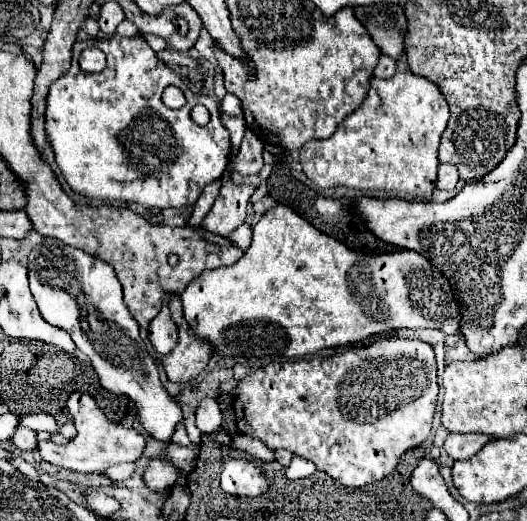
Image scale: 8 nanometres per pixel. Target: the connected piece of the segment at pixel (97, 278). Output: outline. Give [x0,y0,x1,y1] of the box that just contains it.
[28,239,182,443]

